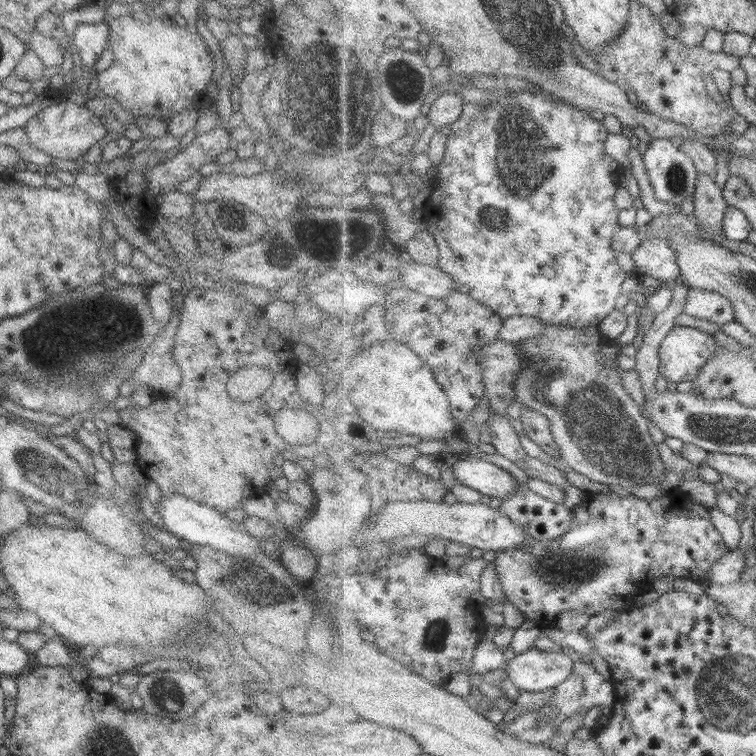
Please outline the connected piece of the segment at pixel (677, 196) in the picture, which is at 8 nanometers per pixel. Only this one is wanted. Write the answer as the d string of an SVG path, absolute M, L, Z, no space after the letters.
M653 138L643 149L643 158L659 200L679 205L687 196L694 196L699 172L671 139Z

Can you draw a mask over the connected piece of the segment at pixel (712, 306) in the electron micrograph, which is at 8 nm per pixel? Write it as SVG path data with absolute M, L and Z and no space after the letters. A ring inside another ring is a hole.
M690 288L683 313L718 325L736 320L736 311L731 300L718 292L698 288Z

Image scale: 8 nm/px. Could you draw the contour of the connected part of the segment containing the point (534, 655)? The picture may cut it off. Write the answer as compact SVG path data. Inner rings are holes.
M533 647L516 654L505 670L519 691L544 692L563 684L574 669L574 662L562 652L543 652Z

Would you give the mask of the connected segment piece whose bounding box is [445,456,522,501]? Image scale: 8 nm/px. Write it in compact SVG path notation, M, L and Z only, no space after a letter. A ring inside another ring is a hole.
M452 456L445 458L452 467L456 482L461 482L463 486L473 488L482 495L504 501L517 488L522 487L509 472L491 462L485 462L477 457L466 457L465 460Z

